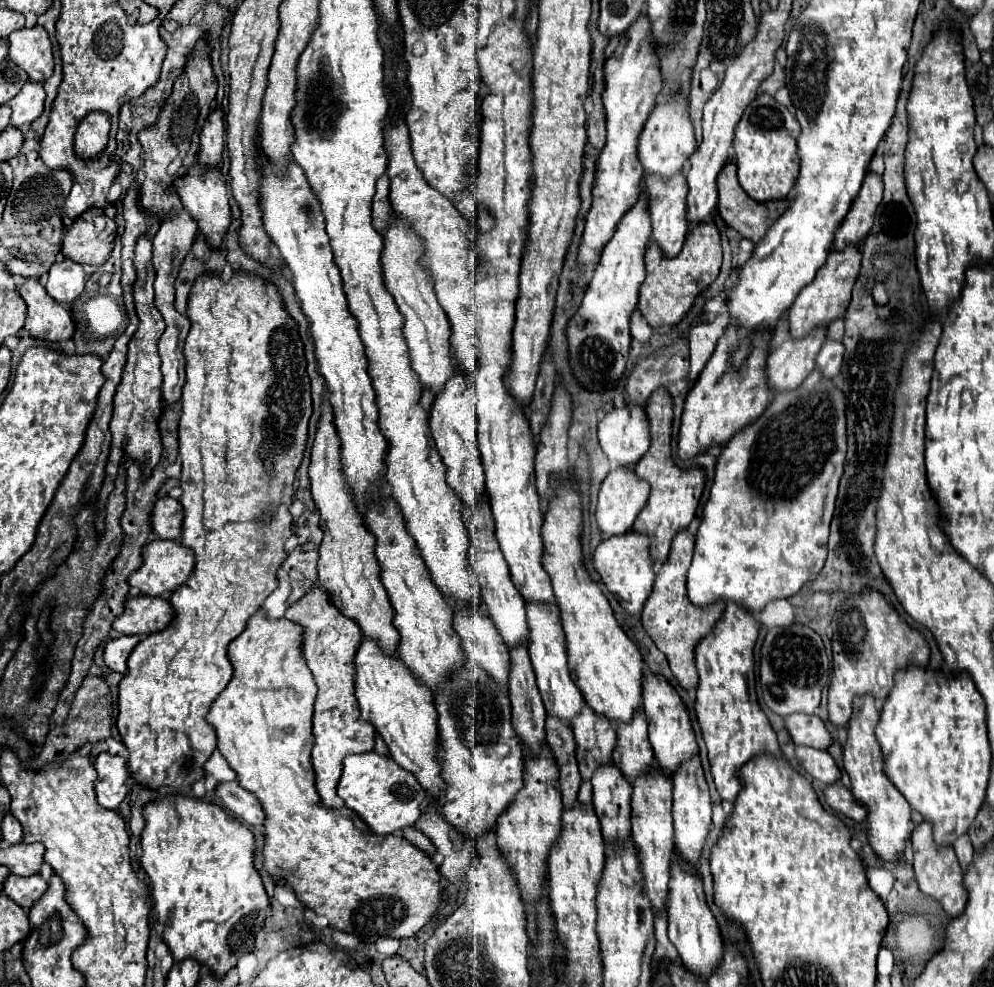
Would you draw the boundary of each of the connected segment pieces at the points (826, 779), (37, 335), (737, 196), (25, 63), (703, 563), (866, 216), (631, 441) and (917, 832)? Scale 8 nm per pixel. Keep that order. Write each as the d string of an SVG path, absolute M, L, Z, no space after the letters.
M796 747L796 757L802 763L802 767L824 785L836 783L842 775L828 751L820 751L812 747Z
M26 279L18 291L28 305L24 329L34 339L60 343L74 335L74 321L70 313L60 303L56 303L36 279Z
M728 161L726 167L722 169L722 173L718 177L718 211L720 211L720 217L726 221L728 227L736 229L742 237L750 239L752 243L760 243L762 241L762 237L766 235L766 231L776 223L776 219L786 211L786 207L788 207L786 199L774 201L774 209L770 209L766 203L758 203L758 201L750 199L746 195L746 191L738 183L736 165L732 161Z
M44 27L18 29L10 35L10 61L28 73L30 81L46 81L52 75L52 43Z
M816 367L800 387L792 391L784 391L772 399L772 403L766 407L766 411L750 425L742 427L732 439L724 445L718 463L716 463L716 477L710 489L710 499L704 505L702 523L696 533L696 547L694 547L694 559L688 571L688 597L694 605L708 605L718 599L724 601L736 601L738 605L746 607L752 613L758 613L764 609L764 605L778 597L792 597L796 595L804 583L816 579L820 569L824 567L826 555L828 555L828 527L834 515L834 503L838 495L838 483L844 475L844 457L846 457L846 397L844 393L830 381L824 379L820 369Z
M868 171L860 187L860 193L852 201L846 219L834 233L836 251L842 251L846 245L862 245L862 239L870 233L874 225L874 213L880 201L882 201L882 177Z
M642 405L612 407L598 423L598 439L614 467L632 467L650 447L648 417Z
M922 821L920 825L914 827L912 831L912 847L914 847L914 873L916 873L916 881L920 885L920 891L934 897L948 915L958 915L962 913L964 905L966 905L966 887L962 881L962 869L958 865L956 853L950 845L938 845L932 839L932 825L928 821Z

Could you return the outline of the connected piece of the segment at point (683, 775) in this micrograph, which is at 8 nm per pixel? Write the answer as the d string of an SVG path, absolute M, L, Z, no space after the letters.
M698 753L684 761L676 775L672 775L674 781L674 805L672 805L672 819L674 819L674 843L676 843L676 851L680 855L680 859L686 861L686 865L690 865L692 869L696 867L696 861L700 859L702 853L702 845L708 837L712 819L710 819L710 793L708 793L708 783L704 779L704 771L700 765L700 757Z

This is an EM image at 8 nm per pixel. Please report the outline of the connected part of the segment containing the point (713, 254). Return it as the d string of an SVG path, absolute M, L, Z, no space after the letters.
M704 221L692 227L684 241L682 251L676 257L664 257L662 249L656 243L650 243L644 261L646 261L646 279L640 287L638 301L640 313L646 317L652 329L660 329L664 325L678 325L692 307L694 299L700 295L700 291L718 277L722 265L720 229L714 221Z

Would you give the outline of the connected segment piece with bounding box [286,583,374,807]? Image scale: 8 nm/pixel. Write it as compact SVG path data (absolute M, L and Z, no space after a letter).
M318 583L286 611L286 619L300 623L306 629L302 643L304 659L318 685L314 707L314 749L310 759L316 775L316 791L326 807L344 807L344 801L336 793L342 759L352 753L366 753L374 749L374 727L360 719L360 707L354 695L354 655L360 645L362 631L352 619L340 615Z

